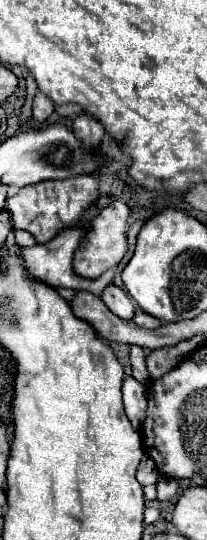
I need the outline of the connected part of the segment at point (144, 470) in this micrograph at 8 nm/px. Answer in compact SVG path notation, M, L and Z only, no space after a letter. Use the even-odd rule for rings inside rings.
M143 455L139 469L137 469L137 481L141 485L155 485L157 479L159 479L159 471L157 471L153 459L149 459L149 455Z

